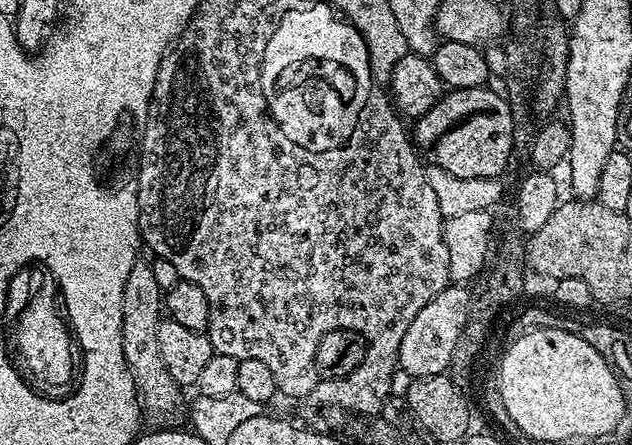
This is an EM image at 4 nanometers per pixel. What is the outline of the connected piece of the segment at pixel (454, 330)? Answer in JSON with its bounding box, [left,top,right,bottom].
[399,283,469,378]

